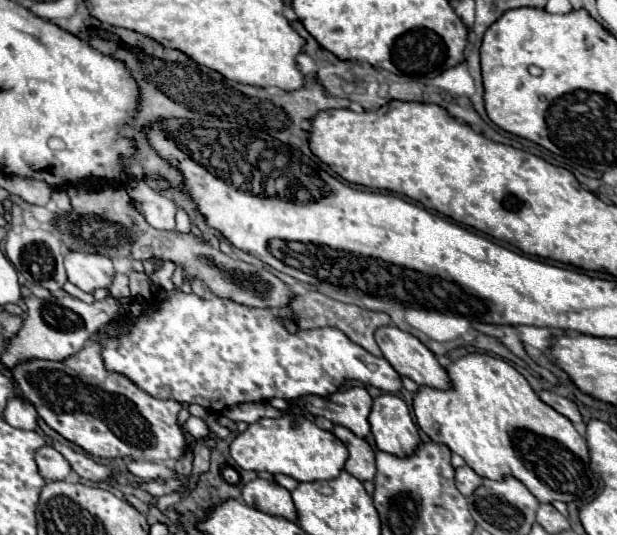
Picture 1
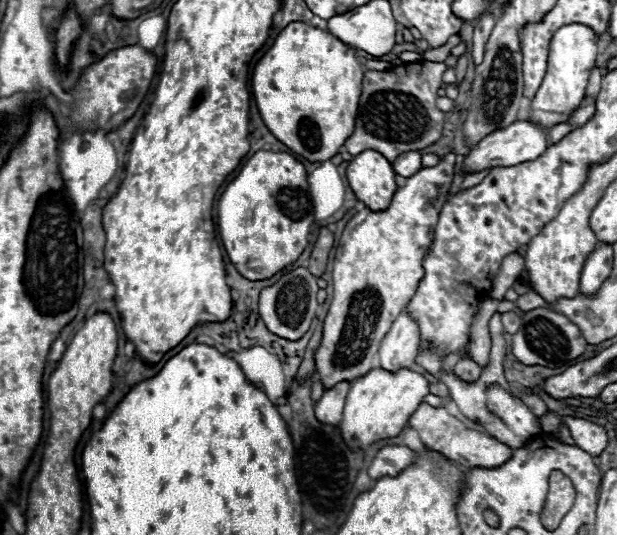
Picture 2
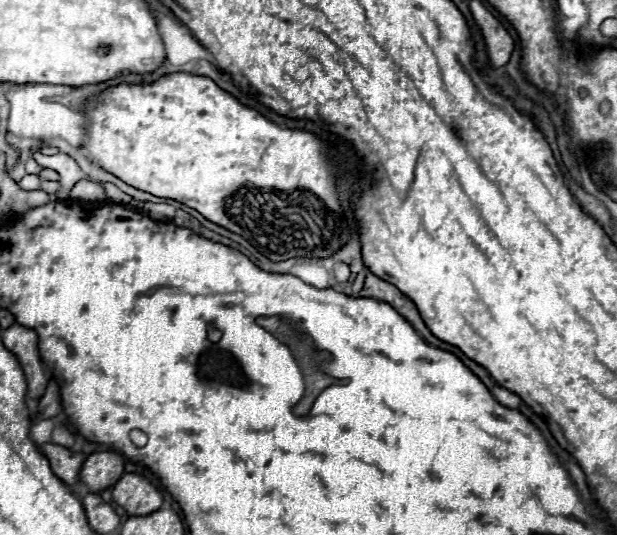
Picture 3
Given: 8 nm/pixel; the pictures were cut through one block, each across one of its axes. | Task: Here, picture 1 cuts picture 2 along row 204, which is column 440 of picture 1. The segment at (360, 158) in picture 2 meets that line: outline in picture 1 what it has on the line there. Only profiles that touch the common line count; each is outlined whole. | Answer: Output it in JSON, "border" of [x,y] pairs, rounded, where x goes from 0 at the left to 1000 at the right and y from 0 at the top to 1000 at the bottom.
{"border":[[[619,609],[606,621],[606,632],[619,665],[645,699],[668,707],[677,721],[729,725],[723,692],[674,628],[642,609]]]}

